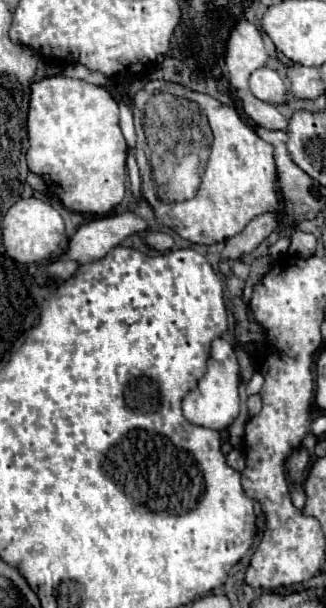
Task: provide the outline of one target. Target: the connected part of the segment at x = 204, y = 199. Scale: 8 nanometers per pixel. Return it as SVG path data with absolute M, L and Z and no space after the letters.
M150 80L137 92L133 99L133 106L142 110L148 99L164 89L169 90L176 97L184 95L196 101L204 109L208 123L212 127L210 140L214 138L214 141L210 141L210 161L206 163L206 173L200 181L198 193L192 199L180 203L162 203L150 179L152 177L149 162L150 149L146 145L146 136L142 133L142 127L136 125L138 129L136 161L142 177L142 197L152 205L158 221L172 227L186 241L192 241L196 245L212 245L238 235L250 219L274 211L274 207L278 207L278 191L276 191L276 163L274 163L270 143L260 139L248 123L242 123L238 111L232 105L222 105L218 99L210 95L194 93L172 82Z

